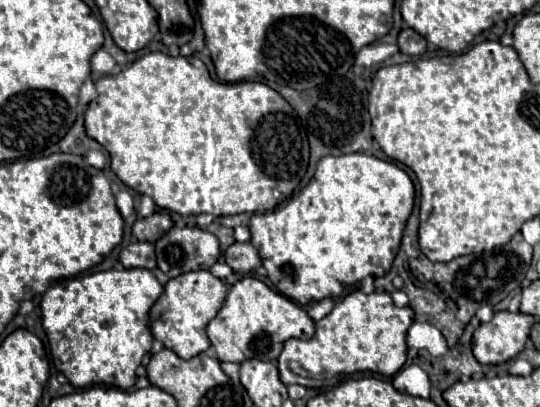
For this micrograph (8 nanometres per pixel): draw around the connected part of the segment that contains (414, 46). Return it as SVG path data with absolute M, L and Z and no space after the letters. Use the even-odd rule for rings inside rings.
M403 27L403 31L399 33L397 45L399 45L399 51L405 55L423 55L427 49L427 41L409 27Z

